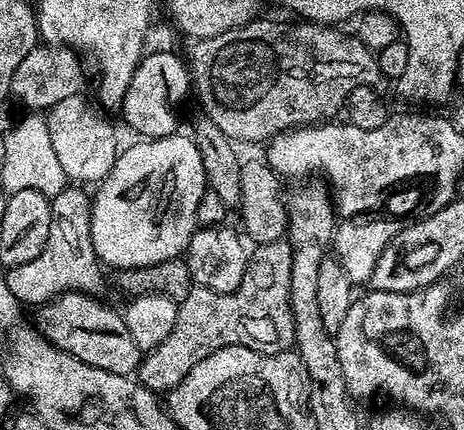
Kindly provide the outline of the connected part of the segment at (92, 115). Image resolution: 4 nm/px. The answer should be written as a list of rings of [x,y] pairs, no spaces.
[[[75,95],[60,99],[60,103],[56,103],[45,114],[48,135],[52,135],[52,148],[56,150],[56,159],[60,159],[60,167],[64,167],[67,178],[74,183],[97,183],[104,180],[108,171],[112,171],[120,152],[120,144],[118,145],[118,137],[114,134],[113,127],[91,105],[82,95]]]

